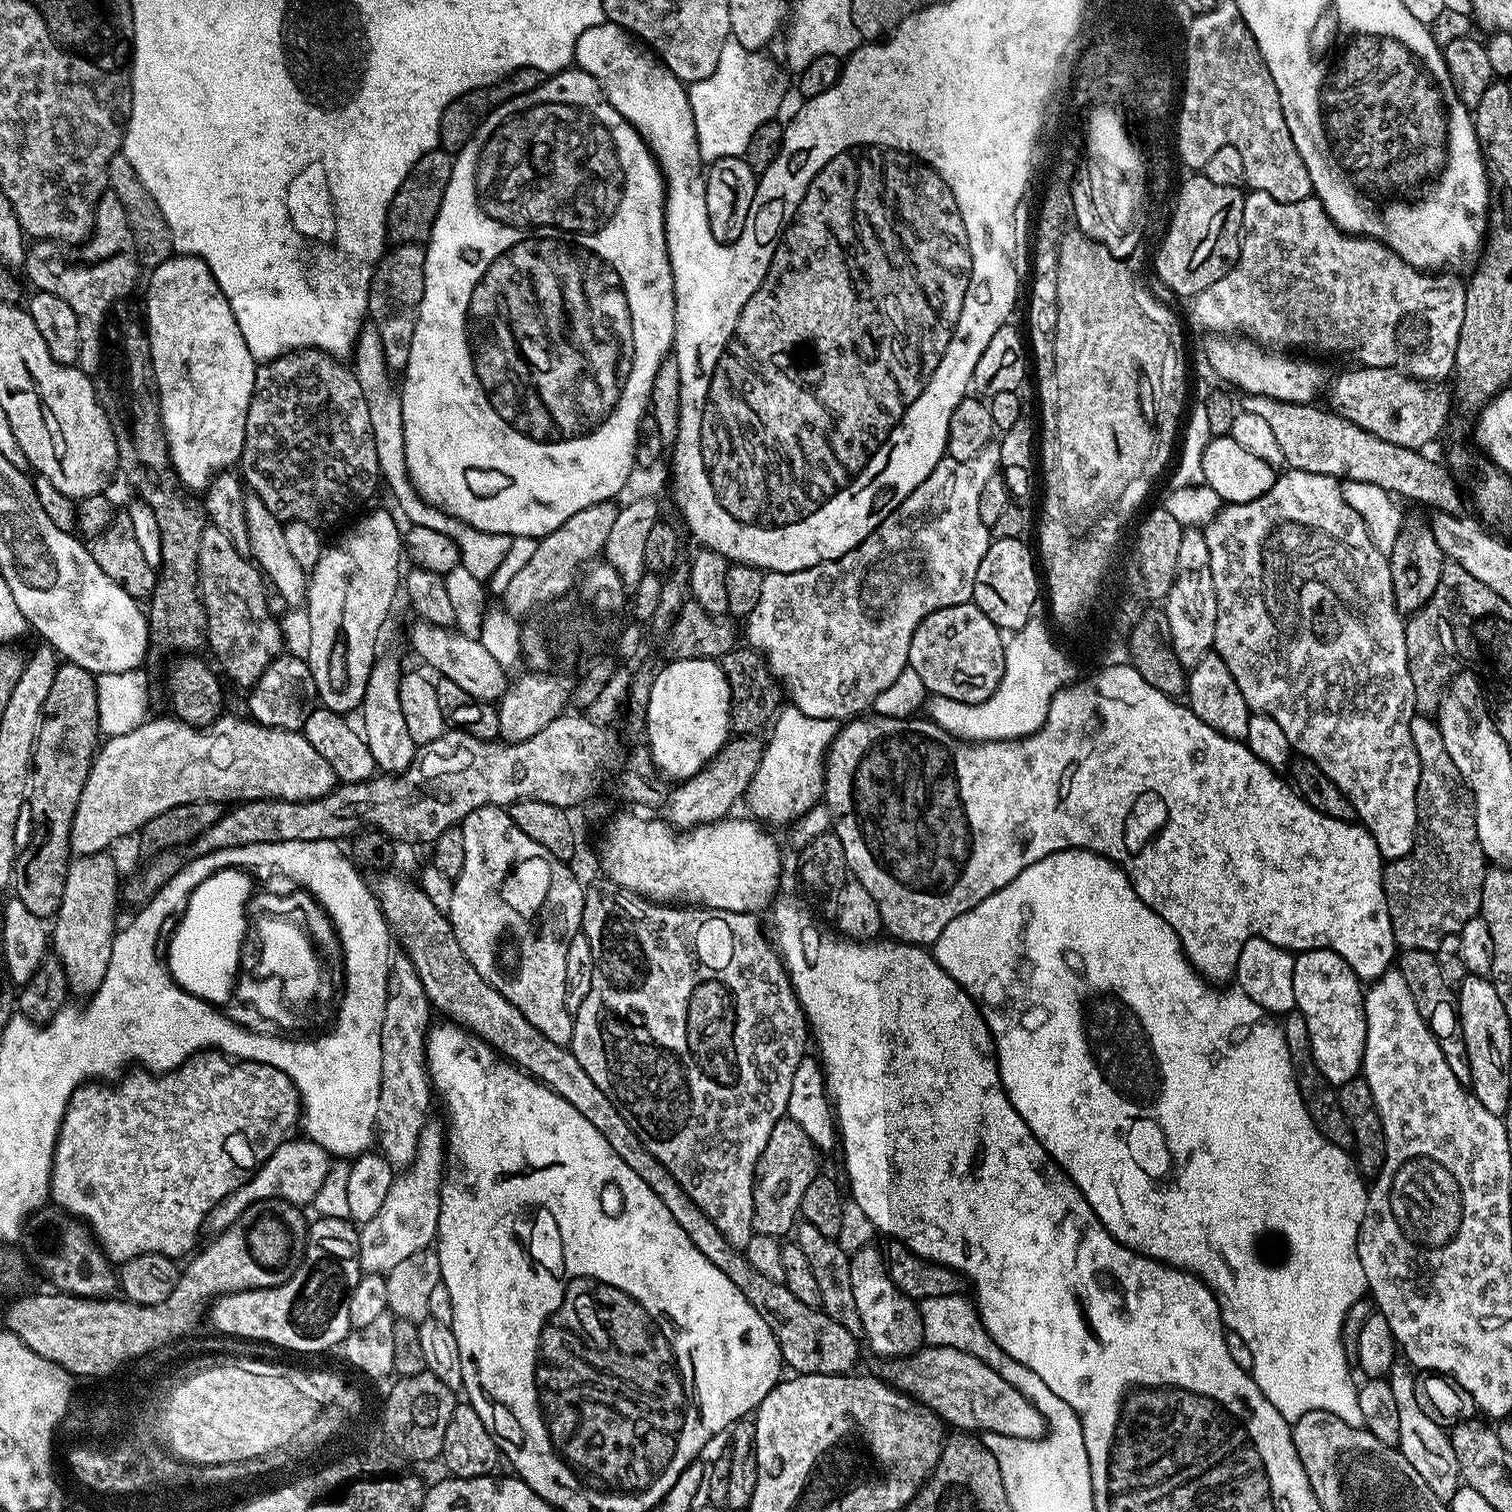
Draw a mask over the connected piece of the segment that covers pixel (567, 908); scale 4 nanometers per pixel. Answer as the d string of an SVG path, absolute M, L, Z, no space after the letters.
M475 808L462 821L462 842L464 843L464 861L462 870L454 878L453 897L450 912L447 914L448 919L452 922L454 934L458 938L458 946L462 946L462 954L466 954L466 958L470 958L470 966L474 966L474 970L478 970L478 974L482 974L482 978L486 978L486 982L490 982L490 986L494 986L494 990L498 990L498 994L502 994L502 998L506 998L511 1004L518 1006L518 1010L522 1010L522 1014L530 1022L530 1026L538 1026L538 1030L542 1030L542 1034L546 1034L546 1038L550 1038L550 1042L558 1042L565 1046L571 1045L574 1016L564 1005L566 1002L566 950L568 949L564 924L579 925L583 921L585 889L582 884L580 888L575 874L568 869L571 867L565 861L556 860L554 854L550 854L550 850L546 850L546 846L538 846L538 842L534 842L534 838L522 834L522 830L518 830L518 826L512 823L504 808Z

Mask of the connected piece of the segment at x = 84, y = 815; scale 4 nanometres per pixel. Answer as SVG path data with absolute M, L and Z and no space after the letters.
M221 715L220 719L215 720L208 728L195 728L189 724L183 724L183 722L175 718L167 718L168 720L149 718L134 730L130 730L130 734L107 737L99 745L92 766L88 770L86 786L82 786L82 798L78 798L78 806L76 807L74 822L70 830L69 842L71 844L71 851L76 856L92 856L96 852L111 849L110 846L115 840L120 840L123 836L130 835L131 832L132 835L139 833L140 829L144 827L144 824L150 822L150 818L154 818L174 806L193 804L194 802L202 802L203 800L209 800L221 806L227 805L229 802L243 802L245 800L317 800L337 787L338 781L334 770L330 766L330 762L326 762L326 758L322 758L322 754L318 754L318 750L314 750L314 746L310 746L310 742L305 738L303 731L287 732L281 728L267 728L266 726L257 724L251 718L239 720L236 716L228 715Z

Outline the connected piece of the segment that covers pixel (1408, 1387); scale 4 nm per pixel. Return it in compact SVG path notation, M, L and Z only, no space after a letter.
M1404 1362L1393 1364L1391 1372L1386 1377L1390 1390L1394 1390L1394 1402L1398 1405L1398 1434L1400 1435L1398 1447L1402 1455L1406 1458L1406 1462L1410 1462L1410 1466L1414 1466L1414 1470L1418 1470L1418 1475L1426 1481L1426 1486L1430 1486L1430 1490L1434 1490L1434 1494L1438 1499L1448 1502L1451 1501L1452 1495L1456 1493L1456 1489L1461 1487L1462 1484L1460 1463L1452 1449L1451 1435L1441 1425L1435 1424L1424 1413L1422 1406L1418 1406L1416 1378L1417 1373Z

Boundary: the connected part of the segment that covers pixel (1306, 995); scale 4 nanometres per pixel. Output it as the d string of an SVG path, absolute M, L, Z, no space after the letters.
M1311 948L1295 957L1295 1011L1306 1018L1312 1060L1330 1085L1339 1086L1361 1075L1366 1046L1364 993L1362 981L1356 977L1352 967L1328 948Z

